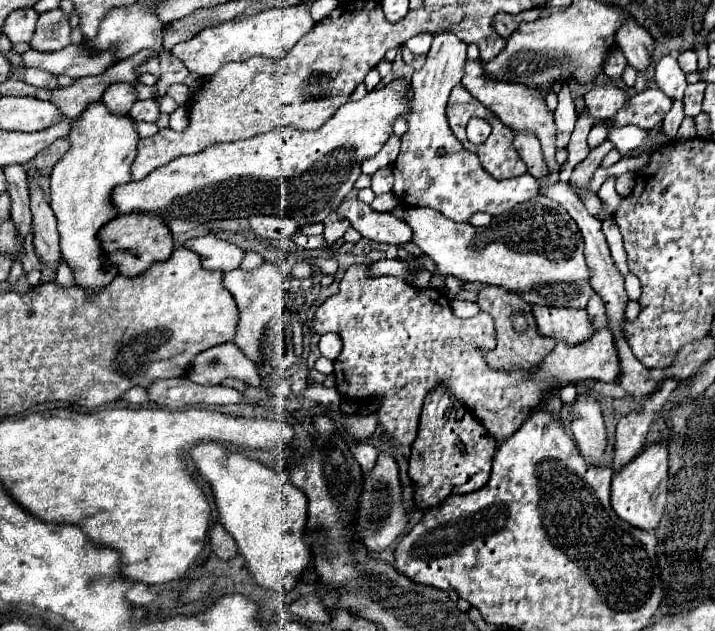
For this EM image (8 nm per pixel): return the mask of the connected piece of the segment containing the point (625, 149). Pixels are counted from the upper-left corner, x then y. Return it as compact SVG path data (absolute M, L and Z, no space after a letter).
M626 125L626 127L610 127L608 140L614 143L614 147L620 151L620 155L626 155L630 151L634 151L638 145L642 145L646 141L648 133L640 127L634 125Z

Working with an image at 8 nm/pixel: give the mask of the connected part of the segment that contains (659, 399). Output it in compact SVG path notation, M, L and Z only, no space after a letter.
M666 379L660 385L660 391L652 393L648 399L644 399L640 411L628 413L622 417L622 421L616 427L616 443L614 443L614 471L622 469L626 463L630 463L636 453L644 445L644 437L648 433L648 427L654 419L654 413L666 403L666 399L672 395L672 391L678 389L678 381Z

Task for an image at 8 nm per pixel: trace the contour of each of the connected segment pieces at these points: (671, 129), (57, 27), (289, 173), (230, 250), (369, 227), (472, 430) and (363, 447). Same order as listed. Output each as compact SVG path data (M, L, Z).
M674 101L672 103L672 109L664 117L664 125L662 125L664 133L668 133L670 137L676 137L676 131L680 127L682 119L684 119L684 105L682 105L682 101Z
M62 9L46 11L38 17L30 47L36 51L58 51L70 45L70 19Z
M396 79L392 81L390 85L386 85L384 89L380 91L370 91L366 97L362 97L360 101L348 101L344 103L344 107L340 107L340 111L336 111L336 115L332 115L332 119L328 119L328 123L324 123L324 127L320 129L312 129L312 131L300 131L296 127L282 127L282 129L276 129L276 131L270 131L270 133L264 133L264 135L256 135L252 139L244 139L244 141L234 141L234 143L216 143L212 147L208 147L206 151L202 153L196 153L196 155L188 155L188 157L176 157L172 163L152 171L148 177L144 177L142 181L132 181L132 183L126 183L126 185L120 185L114 189L112 193L112 203L116 205L116 209L120 211L120 215L124 213L132 213L132 211L148 211L148 213L158 213L162 215L164 213L164 221L166 225L170 227L172 233L186 233L202 223L208 223L208 221L214 221L214 219L246 219L246 217L252 217L252 215L282 215L282 217L290 217L294 219L300 227L302 225L310 225L310 223L320 223L324 221L342 201L344 197L348 195L348 191L354 187L354 181L358 179L360 175L360 169L358 165L370 157L370 155L376 155L376 151L382 149L384 141L388 139L388 135L392 133L392 123L408 109L408 99L406 99L406 93L408 91L408 85L404 79Z
M212 235L190 239L184 243L184 247L196 251L202 257L202 267L218 269L224 273L238 269L244 259L244 251L240 251L240 247Z
M358 199L344 201L336 211L344 219L348 219L362 237L370 241L392 245L406 245L412 241L412 229L408 227L408 223L396 219L390 213L378 213Z
M444 389L428 393L428 399L424 401L408 471L416 485L416 503L422 509L436 507L456 493L472 493L488 483L492 453L496 453L498 443L488 435L486 427L472 415L472 411L466 409L458 415L458 407L462 407L462 403Z
M356 443L356 445L352 447L352 455L354 455L356 461L360 463L362 471L368 473L368 471L374 467L374 461L376 461L378 451L376 451L376 447L370 447L368 443Z

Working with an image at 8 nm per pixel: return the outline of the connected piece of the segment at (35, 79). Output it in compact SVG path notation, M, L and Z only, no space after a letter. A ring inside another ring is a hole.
M26 69L26 71L24 71L24 81L26 81L28 85L44 87L44 89L56 89L56 87L58 87L56 77L50 75L48 71L42 71L42 69Z

